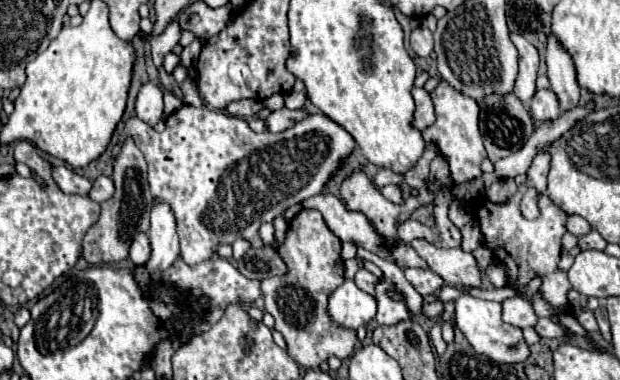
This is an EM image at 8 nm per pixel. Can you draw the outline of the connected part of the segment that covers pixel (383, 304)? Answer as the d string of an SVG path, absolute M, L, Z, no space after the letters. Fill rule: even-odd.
M384 276L378 278L378 284L376 284L376 302L378 302L378 312L376 312L376 322L378 324L396 324L400 320L408 320L412 318L414 314L408 310L406 306L406 300L402 296L402 300L394 300L388 296L388 290L390 288L396 288L390 280L386 280Z

